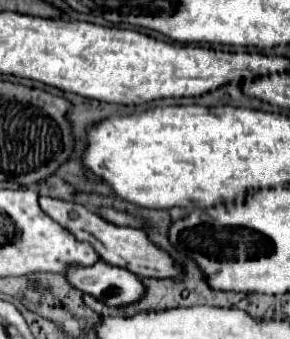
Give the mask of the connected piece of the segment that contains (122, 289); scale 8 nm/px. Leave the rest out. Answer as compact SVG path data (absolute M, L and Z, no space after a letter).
M98 261L92 267L70 267L66 279L80 289L82 293L90 293L98 301L110 307L128 307L138 303L146 287L138 275L128 269L114 267L106 261Z

